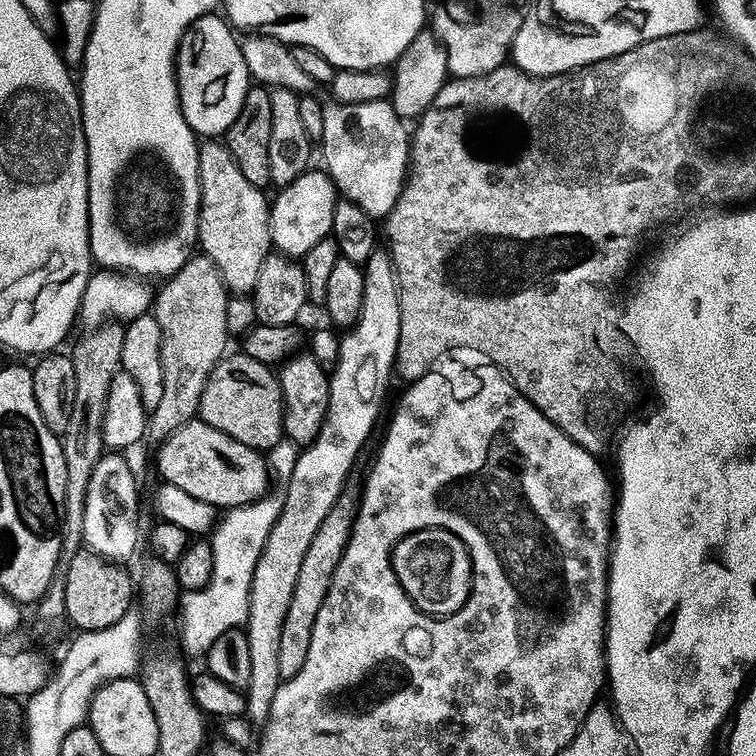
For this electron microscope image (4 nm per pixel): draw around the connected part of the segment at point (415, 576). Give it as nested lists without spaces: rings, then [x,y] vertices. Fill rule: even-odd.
[[[423,528],[402,537],[392,547],[392,569],[410,602],[428,616],[454,614],[472,593],[472,559],[468,548],[445,528]]]

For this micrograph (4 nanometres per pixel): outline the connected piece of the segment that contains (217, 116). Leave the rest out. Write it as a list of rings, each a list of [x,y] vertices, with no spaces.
[[[209,14],[197,18],[184,31],[180,48],[176,52],[176,89],[180,95],[180,109],[192,131],[200,138],[220,138],[225,135],[229,126],[238,118],[250,87],[248,67],[242,58],[237,33],[223,15],[216,15]]]

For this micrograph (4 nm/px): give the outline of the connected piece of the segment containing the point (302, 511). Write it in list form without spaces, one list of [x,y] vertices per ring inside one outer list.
[[[378,250],[370,254],[363,269],[362,310],[351,329],[340,336],[338,362],[330,372],[330,406],[326,410],[326,422],[322,422],[318,438],[299,453],[293,473],[286,481],[282,512],[264,544],[258,566],[254,568],[246,625],[250,642],[246,715],[256,726],[263,725],[268,719],[270,702],[274,702],[274,694],[282,682],[278,670],[278,642],[282,642],[282,622],[290,607],[290,594],[294,594],[294,582],[298,582],[302,558],[306,558],[306,550],[310,550],[310,542],[314,534],[318,534],[322,518],[330,514],[330,506],[334,506],[349,483],[348,475],[384,408],[388,383],[394,380],[401,323],[400,287],[392,268],[392,257],[387,251]]]

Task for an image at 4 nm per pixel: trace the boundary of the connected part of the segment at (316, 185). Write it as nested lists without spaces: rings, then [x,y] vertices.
[[[309,170],[292,184],[283,185],[271,201],[268,210],[268,229],[277,253],[289,258],[303,258],[316,242],[329,239],[334,218],[334,206],[338,199],[335,184],[327,171]]]

